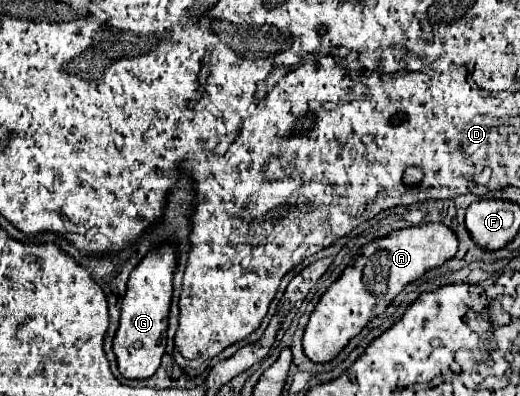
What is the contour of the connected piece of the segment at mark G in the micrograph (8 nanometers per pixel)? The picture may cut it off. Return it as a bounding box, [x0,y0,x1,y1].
[113,245,175,379]

